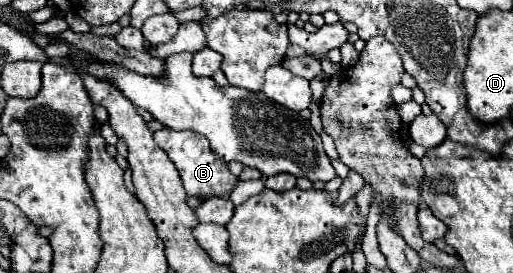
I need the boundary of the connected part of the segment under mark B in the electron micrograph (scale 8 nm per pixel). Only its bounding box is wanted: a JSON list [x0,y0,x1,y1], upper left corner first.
[154,128,238,196]

